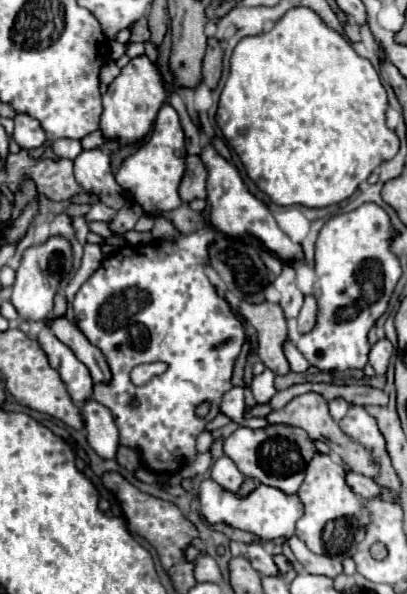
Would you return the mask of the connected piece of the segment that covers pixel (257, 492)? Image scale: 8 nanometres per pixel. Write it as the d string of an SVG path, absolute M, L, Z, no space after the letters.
M205 480L199 488L199 502L207 522L211 524L225 522L233 528L247 530L255 534L261 542L271 542L277 538L289 540L295 534L295 524L303 514L303 502L297 494L285 494L283 490L273 490L273 486L261 486L261 484L257 484L257 488L247 496L239 496L231 490L221 488L213 480Z

